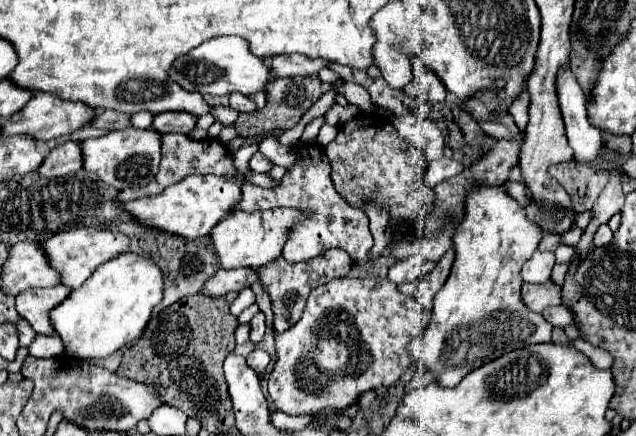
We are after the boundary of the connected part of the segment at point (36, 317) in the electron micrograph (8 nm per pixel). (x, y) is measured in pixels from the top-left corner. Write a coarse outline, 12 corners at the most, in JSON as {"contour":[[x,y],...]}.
{"contour":[[60,284],[16,296],[16,312],[50,336],[48,314],[68,294]]}

